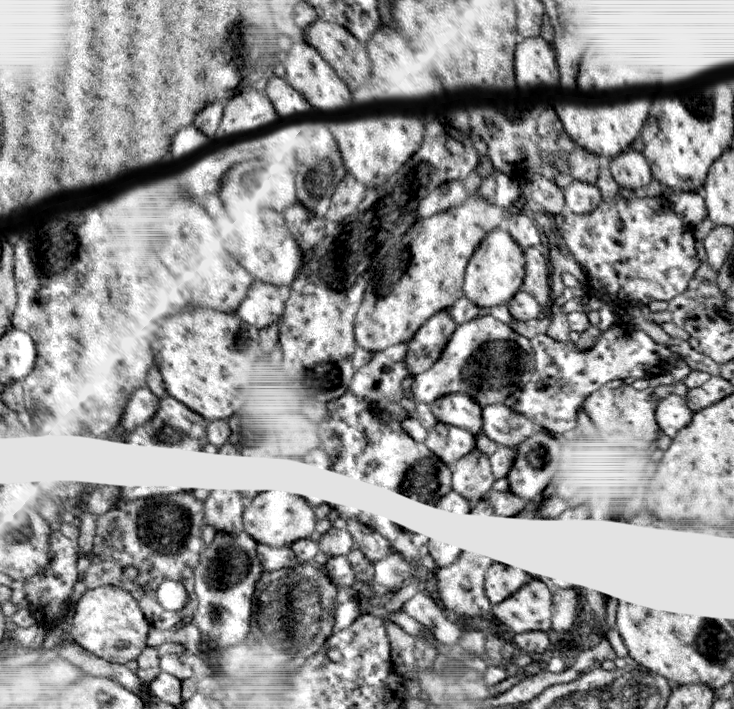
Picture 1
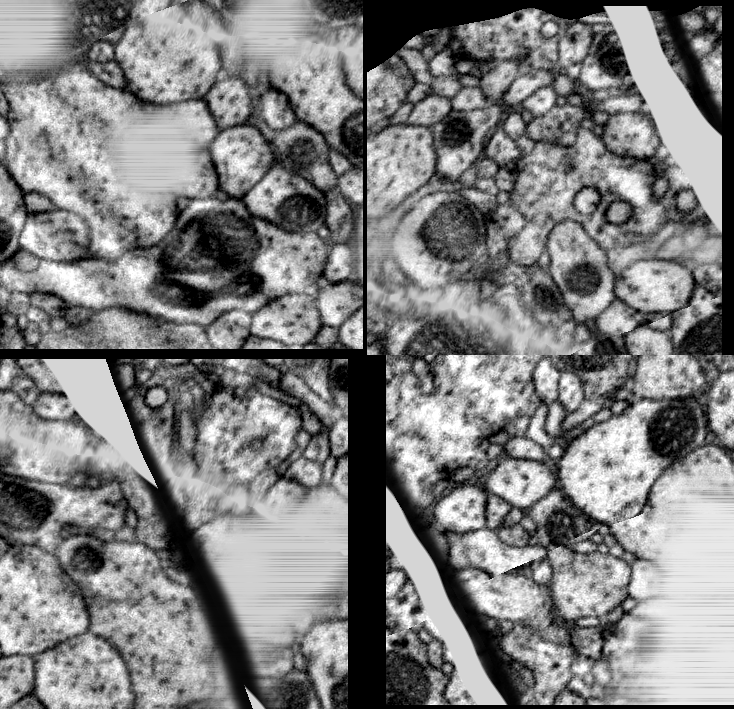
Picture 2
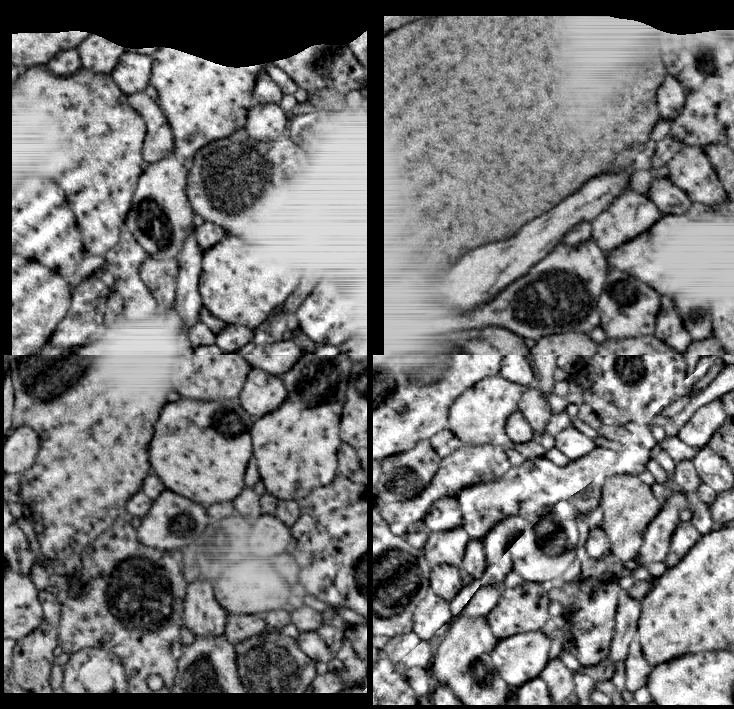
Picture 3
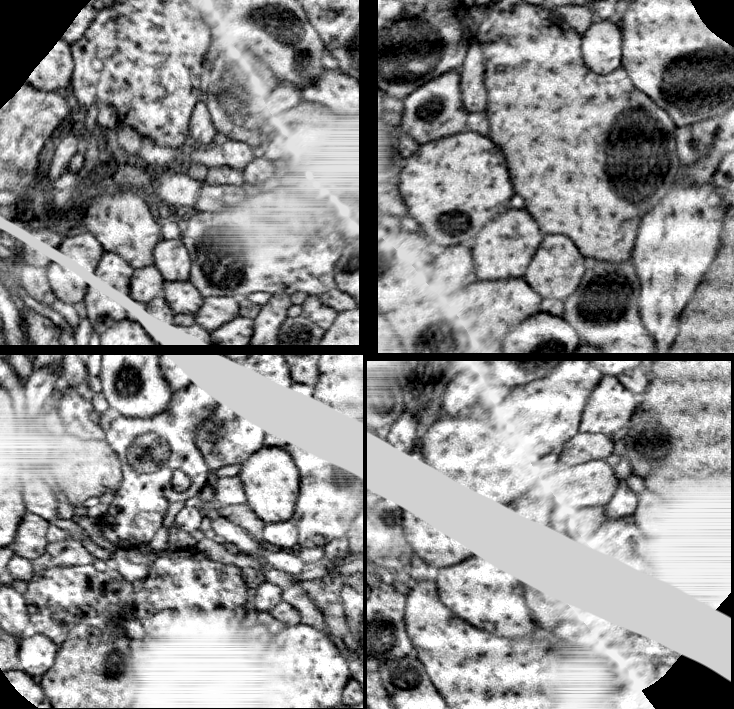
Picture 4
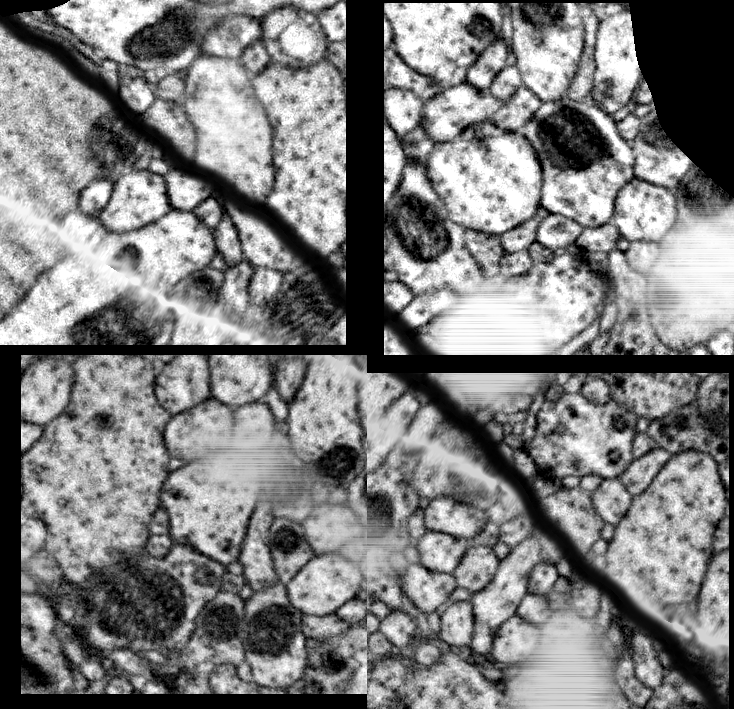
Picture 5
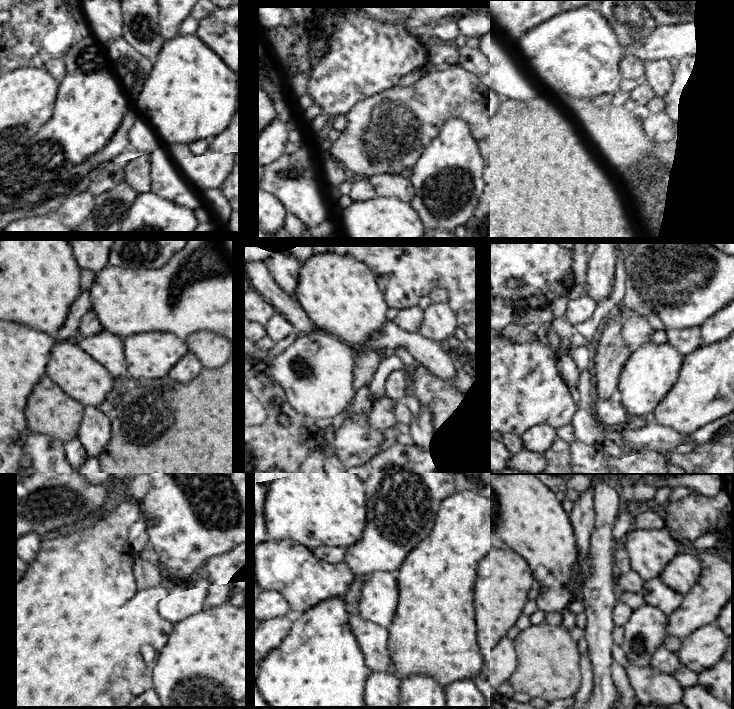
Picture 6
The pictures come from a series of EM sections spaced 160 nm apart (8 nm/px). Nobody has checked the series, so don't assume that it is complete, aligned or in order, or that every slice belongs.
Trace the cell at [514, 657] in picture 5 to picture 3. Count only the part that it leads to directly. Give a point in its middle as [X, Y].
[525, 609]

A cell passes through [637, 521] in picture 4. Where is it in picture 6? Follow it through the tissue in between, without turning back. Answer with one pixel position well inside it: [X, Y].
[93, 432]

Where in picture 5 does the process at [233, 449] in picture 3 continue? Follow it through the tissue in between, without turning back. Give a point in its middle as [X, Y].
[211, 500]

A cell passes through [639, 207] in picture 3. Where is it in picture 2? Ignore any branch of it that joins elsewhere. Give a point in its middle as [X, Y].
[293, 318]

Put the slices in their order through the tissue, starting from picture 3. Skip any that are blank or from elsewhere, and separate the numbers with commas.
3, 4, 1, 6, 5, 2

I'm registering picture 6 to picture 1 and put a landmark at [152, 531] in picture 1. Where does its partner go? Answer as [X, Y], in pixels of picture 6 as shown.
[253, 457]

